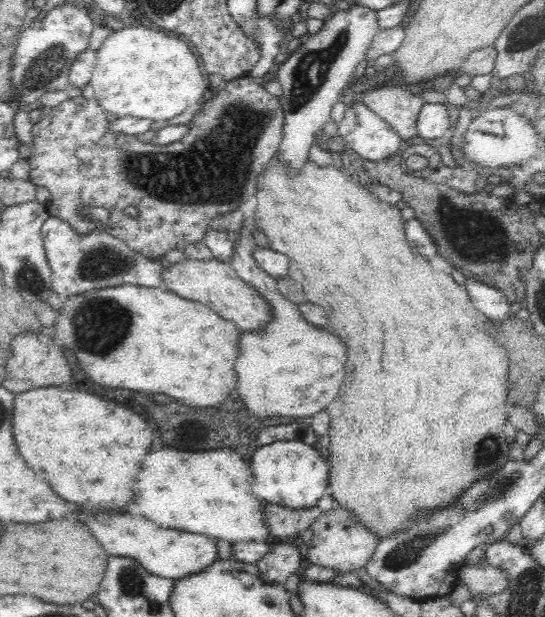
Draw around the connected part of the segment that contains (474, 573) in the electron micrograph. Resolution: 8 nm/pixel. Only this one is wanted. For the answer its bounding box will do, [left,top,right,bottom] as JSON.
[457,563,507,597]

